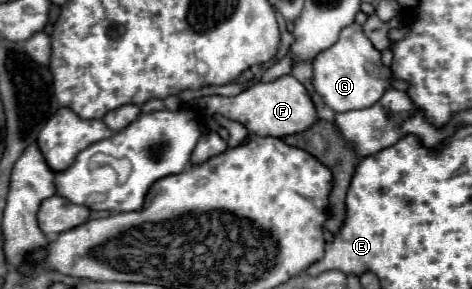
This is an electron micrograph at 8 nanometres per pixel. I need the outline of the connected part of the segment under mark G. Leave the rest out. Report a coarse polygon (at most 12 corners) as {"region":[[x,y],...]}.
{"region":[[352,23],[312,61],[334,113],[374,105],[390,87],[382,53]]}

